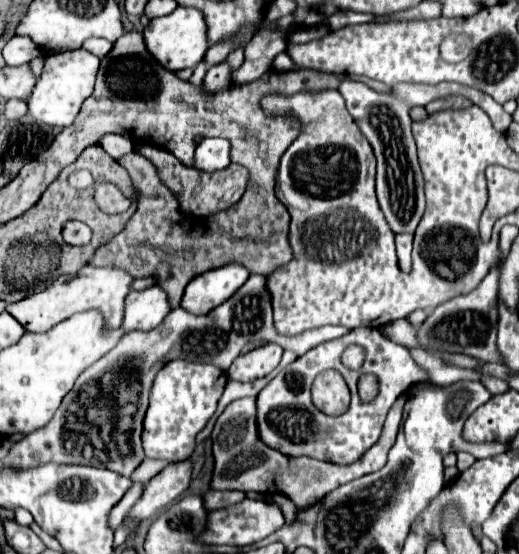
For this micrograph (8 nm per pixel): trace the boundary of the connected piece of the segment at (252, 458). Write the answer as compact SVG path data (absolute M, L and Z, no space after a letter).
M406 394L398 396L394 406L388 412L388 418L384 422L384 430L380 440L364 454L360 460L356 460L350 466L336 466L332 462L320 462L320 460L308 460L308 458L290 458L282 456L280 452L268 448L260 442L256 436L256 400L254 398L240 398L232 402L218 418L214 430L212 430L212 450L214 450L214 476L212 476L212 488L216 490L256 490L256 492L282 492L286 494L298 508L314 504L324 494L330 494L342 484L348 484L354 478L360 478L364 474L372 474L380 470L386 464L386 452L392 448L398 426L402 420L402 408L406 402Z

